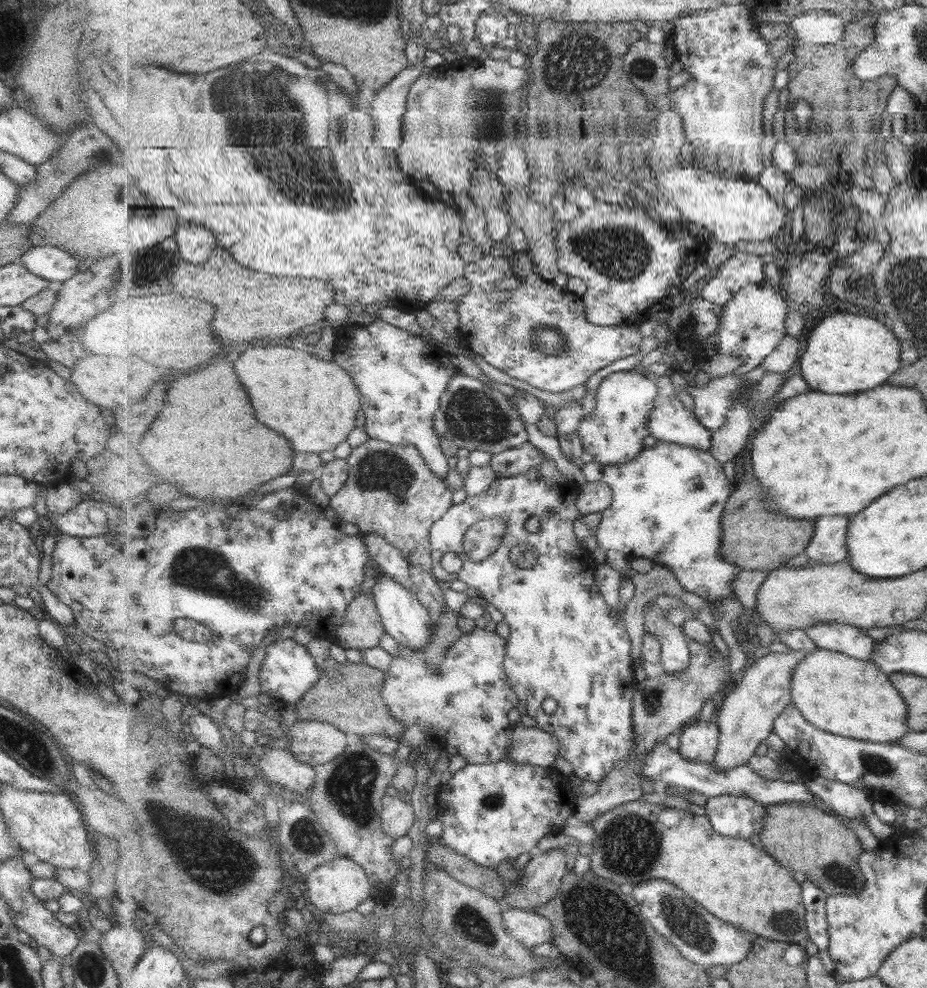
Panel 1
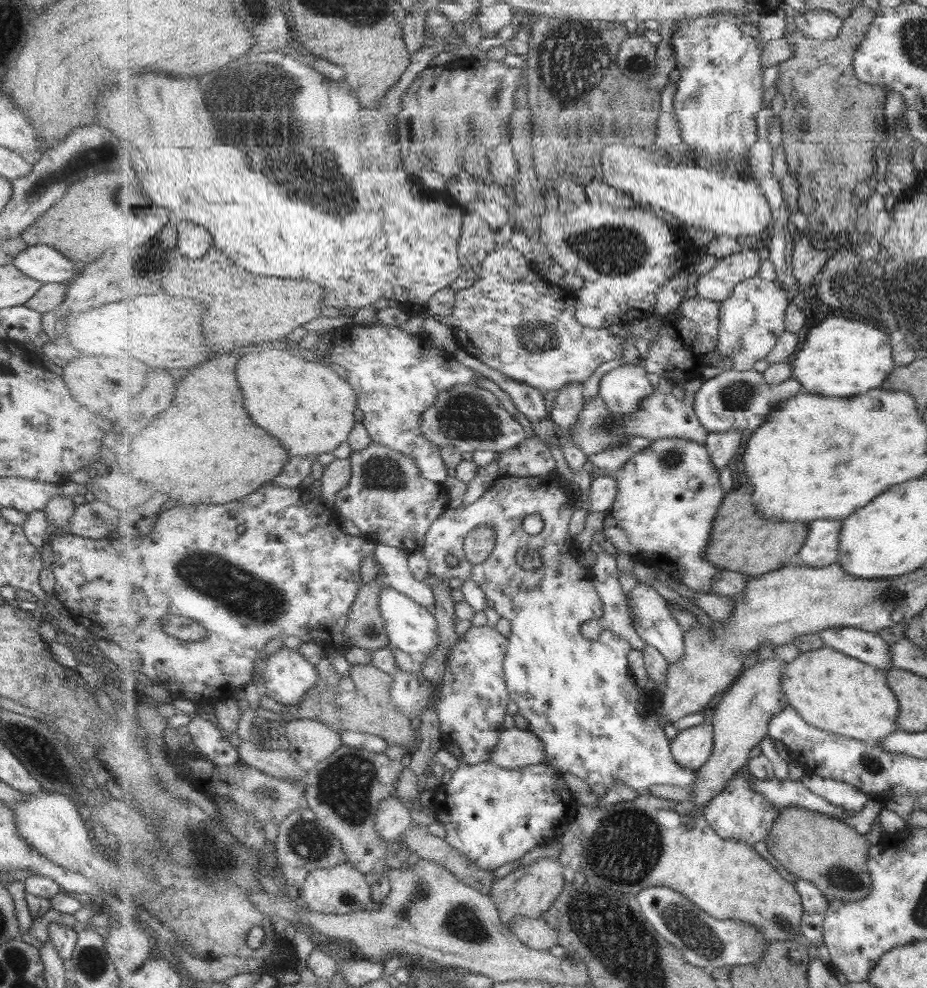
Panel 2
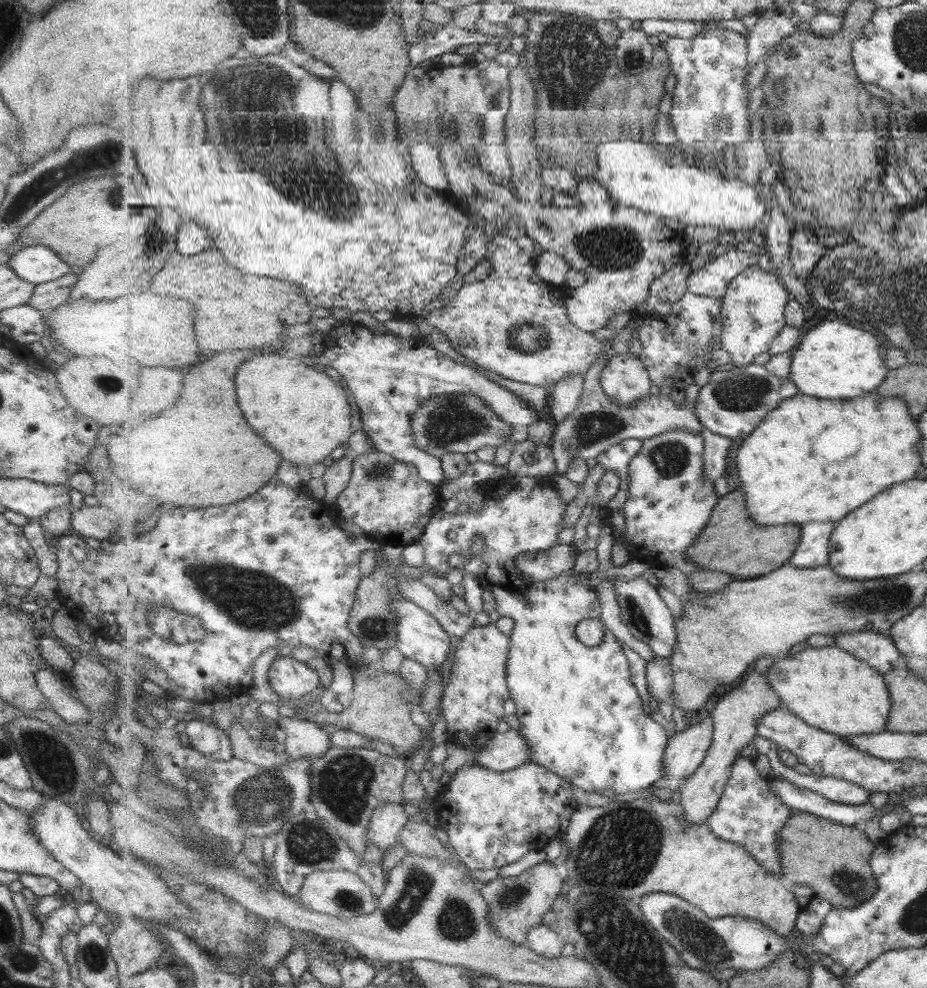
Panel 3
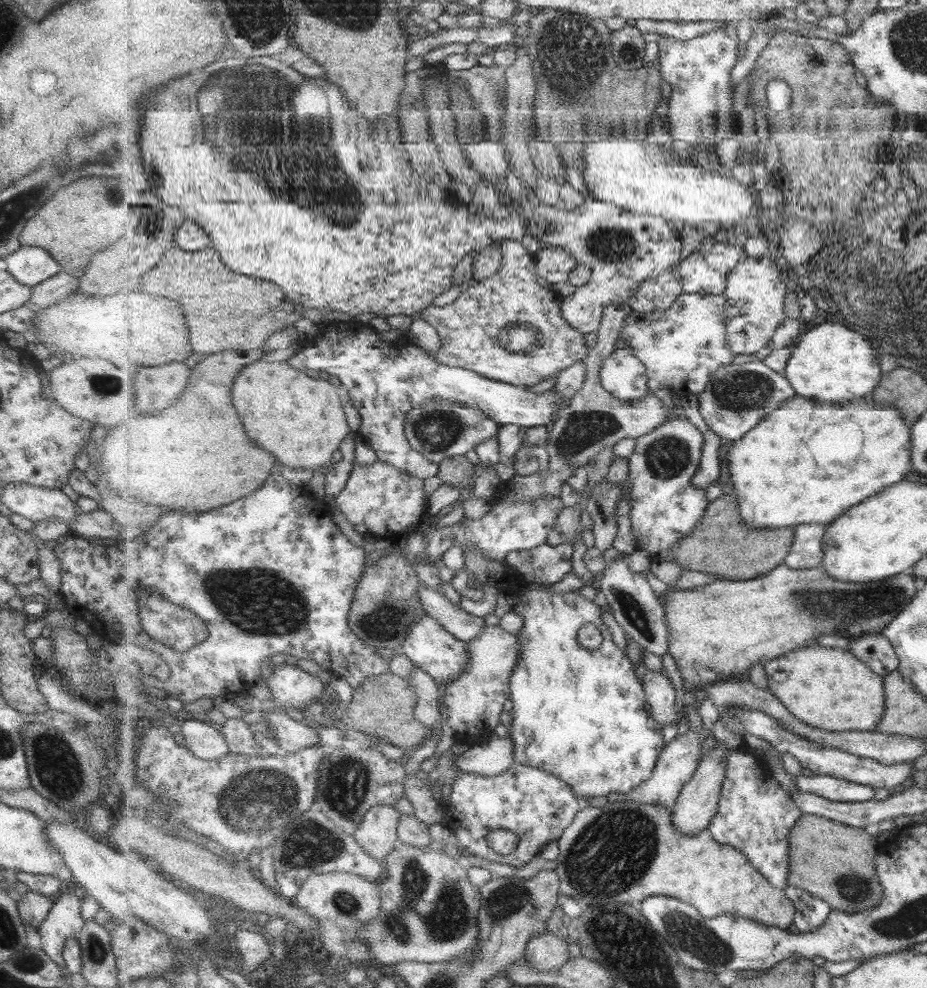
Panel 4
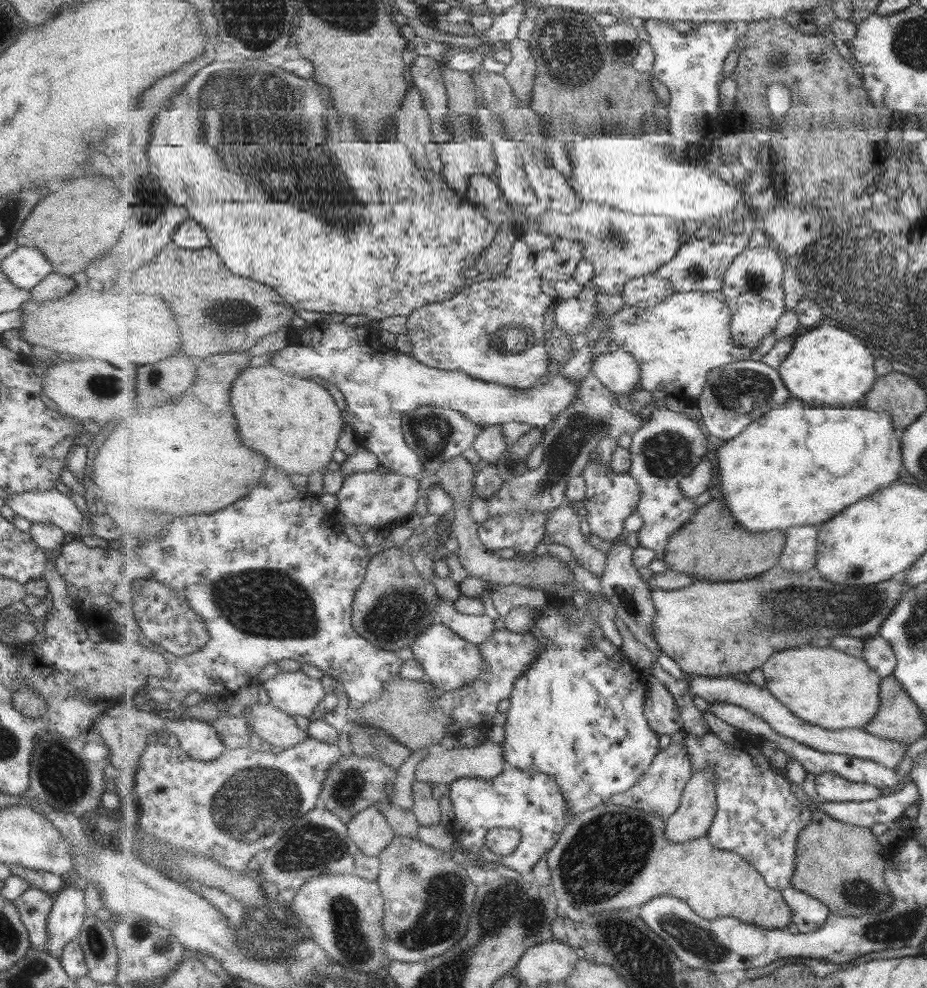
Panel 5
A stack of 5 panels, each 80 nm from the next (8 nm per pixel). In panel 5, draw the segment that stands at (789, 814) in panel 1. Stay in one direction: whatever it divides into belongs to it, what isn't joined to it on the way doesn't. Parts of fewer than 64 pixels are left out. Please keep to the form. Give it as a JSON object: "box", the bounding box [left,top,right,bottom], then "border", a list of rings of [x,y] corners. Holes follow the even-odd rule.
{"box":[792,809,893,918],"border":[[[821,809],[813,810],[812,821],[798,838],[797,869],[793,875],[792,887],[821,900],[829,907],[831,914],[859,918],[883,913],[893,903],[891,889],[885,882],[886,851],[870,827],[841,822]]]}

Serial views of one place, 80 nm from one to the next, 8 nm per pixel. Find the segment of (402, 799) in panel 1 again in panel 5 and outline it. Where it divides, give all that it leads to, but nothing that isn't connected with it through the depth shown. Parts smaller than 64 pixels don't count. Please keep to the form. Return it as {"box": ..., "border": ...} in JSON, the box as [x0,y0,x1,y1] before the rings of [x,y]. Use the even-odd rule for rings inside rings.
{"box":[347,803,397,857],"border":[[[378,803],[356,814],[347,825],[357,846],[374,857],[378,857],[397,836]]]}

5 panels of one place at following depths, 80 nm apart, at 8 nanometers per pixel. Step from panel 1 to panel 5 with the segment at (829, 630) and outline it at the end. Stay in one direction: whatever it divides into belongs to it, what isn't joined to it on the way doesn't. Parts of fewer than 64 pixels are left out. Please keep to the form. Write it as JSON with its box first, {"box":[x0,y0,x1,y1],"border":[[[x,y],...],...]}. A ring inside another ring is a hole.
{"box":[864,634,898,680],"border":[[[880,634],[865,639],[864,659],[869,663],[869,667],[876,674],[879,674],[883,680],[893,675],[893,672],[895,672],[898,666],[898,660],[893,646]]]}

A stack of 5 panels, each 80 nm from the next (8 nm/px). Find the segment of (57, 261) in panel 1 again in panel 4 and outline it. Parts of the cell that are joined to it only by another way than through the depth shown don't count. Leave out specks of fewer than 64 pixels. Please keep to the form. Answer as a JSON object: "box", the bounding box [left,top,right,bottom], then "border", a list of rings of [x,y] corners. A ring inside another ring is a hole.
{"box":[3,245,61,287],"border":[[[20,245],[20,247],[3,258],[5,270],[23,286],[32,287],[56,272],[61,271],[60,266],[38,246]]]}

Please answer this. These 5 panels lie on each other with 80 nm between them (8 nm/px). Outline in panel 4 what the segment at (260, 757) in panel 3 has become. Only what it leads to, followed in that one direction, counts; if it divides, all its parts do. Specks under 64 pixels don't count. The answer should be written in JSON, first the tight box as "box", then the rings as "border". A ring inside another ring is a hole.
{"box":[219,717,266,757],"border":[[[242,717],[228,718],[219,729],[224,733],[226,741],[230,746],[230,752],[235,754],[246,754],[250,757],[266,757],[263,748],[255,742],[253,732],[249,724]]]}

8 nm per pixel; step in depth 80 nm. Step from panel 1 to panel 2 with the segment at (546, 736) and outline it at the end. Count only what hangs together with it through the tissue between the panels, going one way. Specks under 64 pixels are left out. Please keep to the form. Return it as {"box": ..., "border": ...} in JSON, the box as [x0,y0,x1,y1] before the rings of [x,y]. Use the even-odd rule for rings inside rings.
{"box":[490,727,546,769],"border":[[[516,727],[505,729],[490,760],[511,769],[546,764],[545,743],[533,731]]]}

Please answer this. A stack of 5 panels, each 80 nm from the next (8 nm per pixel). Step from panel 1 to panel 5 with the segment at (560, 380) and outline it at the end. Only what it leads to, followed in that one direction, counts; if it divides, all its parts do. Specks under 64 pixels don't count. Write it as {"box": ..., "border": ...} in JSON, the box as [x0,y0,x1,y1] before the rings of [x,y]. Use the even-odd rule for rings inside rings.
{"box":[406,239,578,389],"border":[[[517,239],[512,248],[512,261],[510,265],[506,268],[504,272],[501,272],[501,275],[498,279],[479,281],[469,287],[462,289],[460,293],[457,293],[454,297],[450,299],[438,302],[431,303],[417,310],[414,310],[407,317],[407,330],[406,334],[410,337],[410,342],[412,343],[412,349],[410,354],[412,354],[421,364],[425,366],[432,366],[433,368],[438,368],[439,370],[460,370],[461,372],[466,372],[470,374],[473,378],[478,378],[483,382],[494,382],[495,384],[501,384],[503,386],[512,386],[515,389],[532,389],[541,376],[545,376],[549,372],[549,362],[551,362],[551,357],[554,358],[557,364],[561,367],[565,366],[571,359],[572,356],[576,354],[578,350],[571,349],[571,337],[570,334],[563,332],[558,328],[558,324],[553,319],[553,327],[551,330],[552,338],[547,342],[545,336],[543,336],[543,328],[545,328],[545,312],[549,308],[555,310],[555,300],[551,296],[547,296],[541,288],[541,273],[538,270],[535,270],[535,253],[531,252],[531,248],[527,246],[527,242],[523,239]]]}

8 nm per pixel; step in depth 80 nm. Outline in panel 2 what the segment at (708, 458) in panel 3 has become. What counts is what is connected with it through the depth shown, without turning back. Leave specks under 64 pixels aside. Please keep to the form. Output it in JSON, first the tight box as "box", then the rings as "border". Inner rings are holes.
{"box":[705,430,743,471],"border":[[[729,430],[725,433],[712,433],[707,435],[705,449],[711,456],[711,462],[717,466],[717,471],[723,470],[733,460],[737,450],[741,447],[743,433],[737,430]]]}

